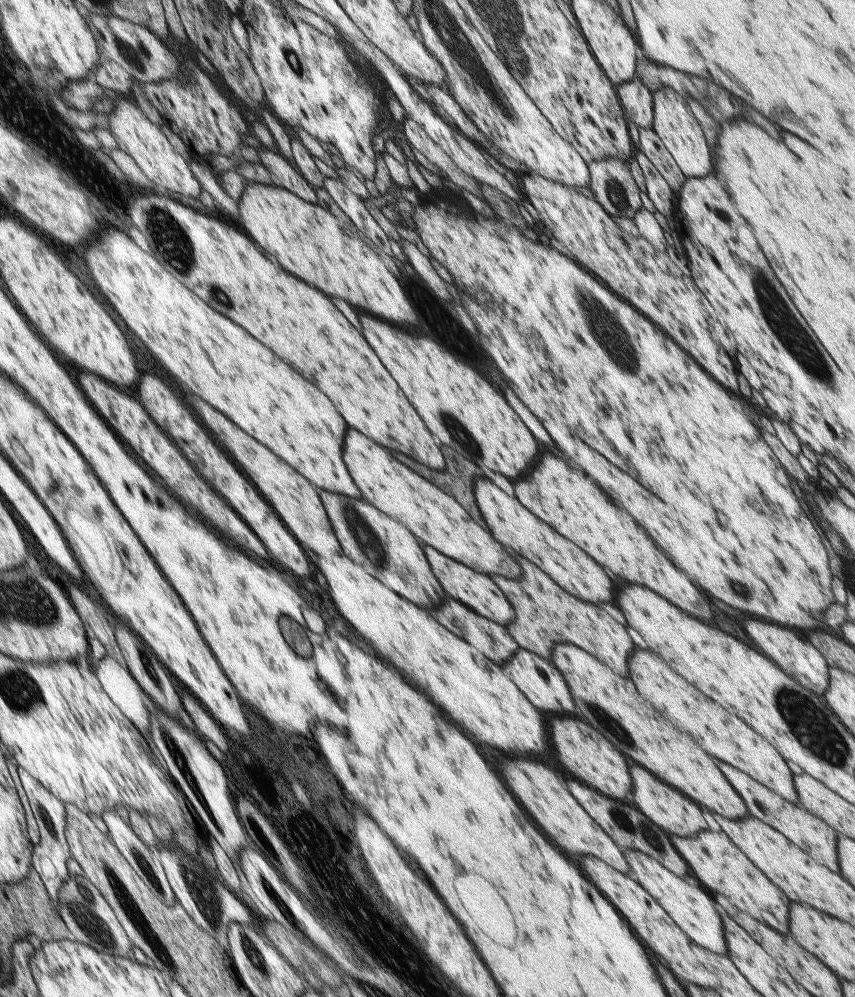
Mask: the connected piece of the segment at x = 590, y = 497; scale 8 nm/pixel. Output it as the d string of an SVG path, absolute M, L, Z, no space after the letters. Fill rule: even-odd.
M543 454L539 464L527 476L513 482L513 492L515 500L529 514L547 524L559 536L571 540L601 568L611 570L615 578L653 590L655 594L677 606L683 614L695 616L697 620L709 620L713 616L699 588L683 572L679 572L663 556L663 552L655 548L643 528L639 528L639 524L635 524L631 516L627 516L627 512L613 506L609 498L585 474L577 472L577 468L571 468L561 458Z

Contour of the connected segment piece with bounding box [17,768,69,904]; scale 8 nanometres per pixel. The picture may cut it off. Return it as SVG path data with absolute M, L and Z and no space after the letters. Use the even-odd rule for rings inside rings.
M17 768L23 792L27 796L33 820L37 824L39 830L39 844L35 844L35 852L31 854L31 866L35 870L35 874L39 876L41 884L45 886L47 894L51 896L53 904L57 904L57 890L61 886L61 882L67 878L67 870L65 870L65 860L69 858L69 846L65 840L65 826L67 826L67 814L65 814L65 806L61 800L57 800L51 792L47 792L33 776L29 776L23 768Z

